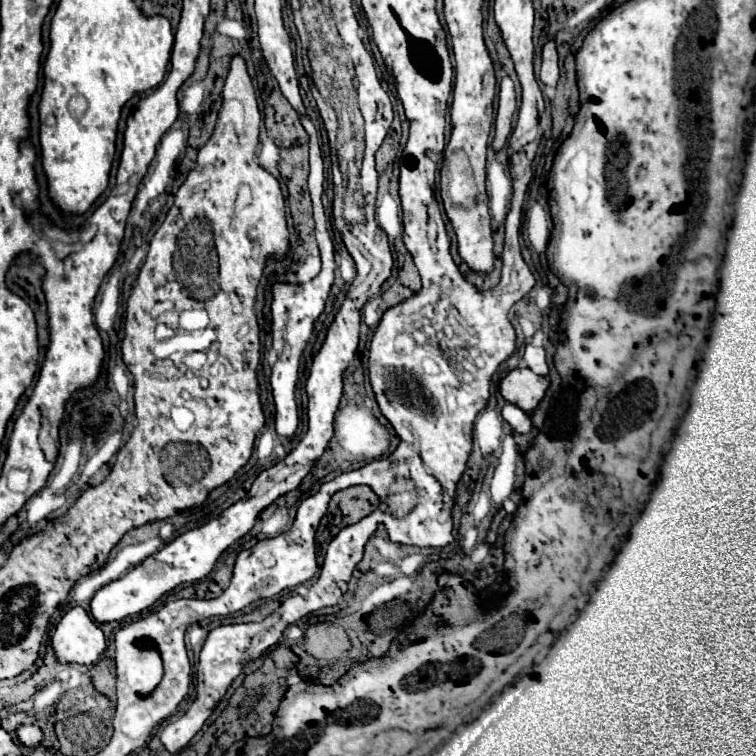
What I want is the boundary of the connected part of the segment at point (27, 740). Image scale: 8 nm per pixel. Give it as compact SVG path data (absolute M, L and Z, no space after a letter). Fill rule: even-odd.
M23 725L17 729L17 735L19 735L19 741L25 743L27 747L35 747L41 743L43 739L43 733L39 727L33 727L33 725Z

